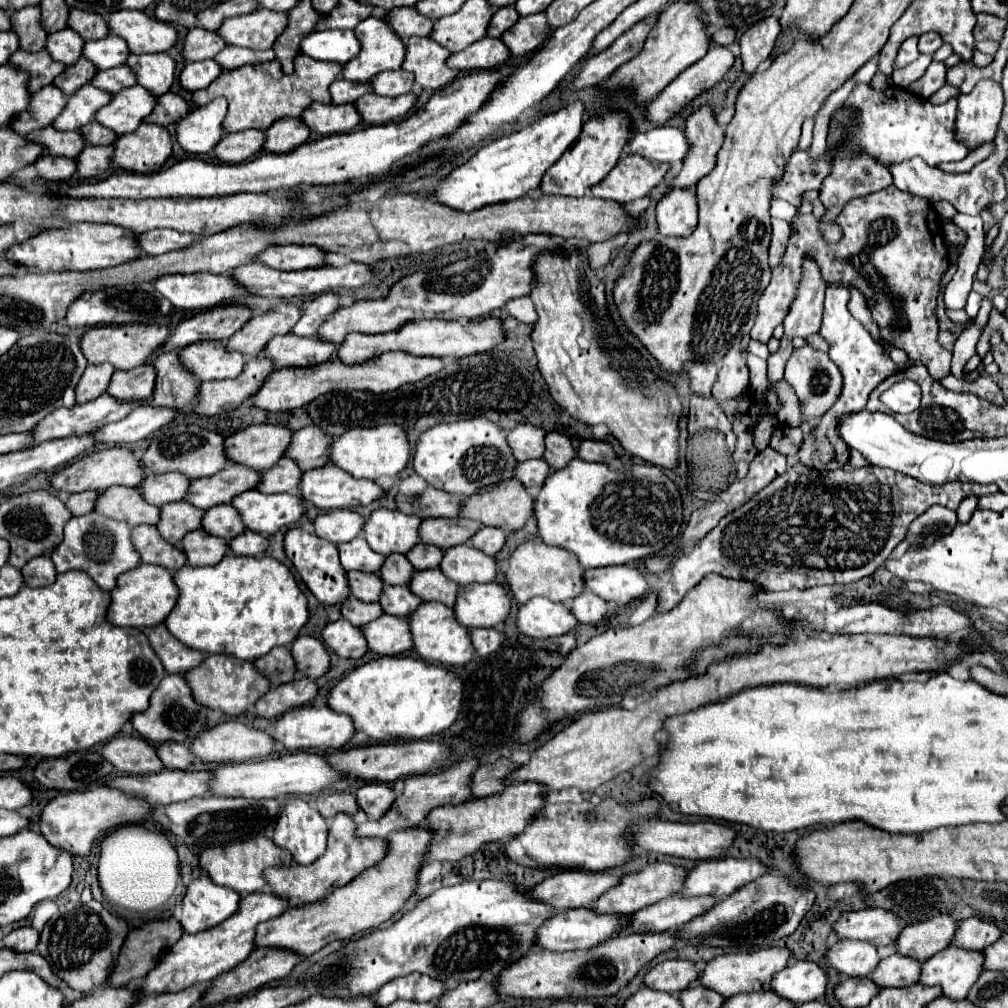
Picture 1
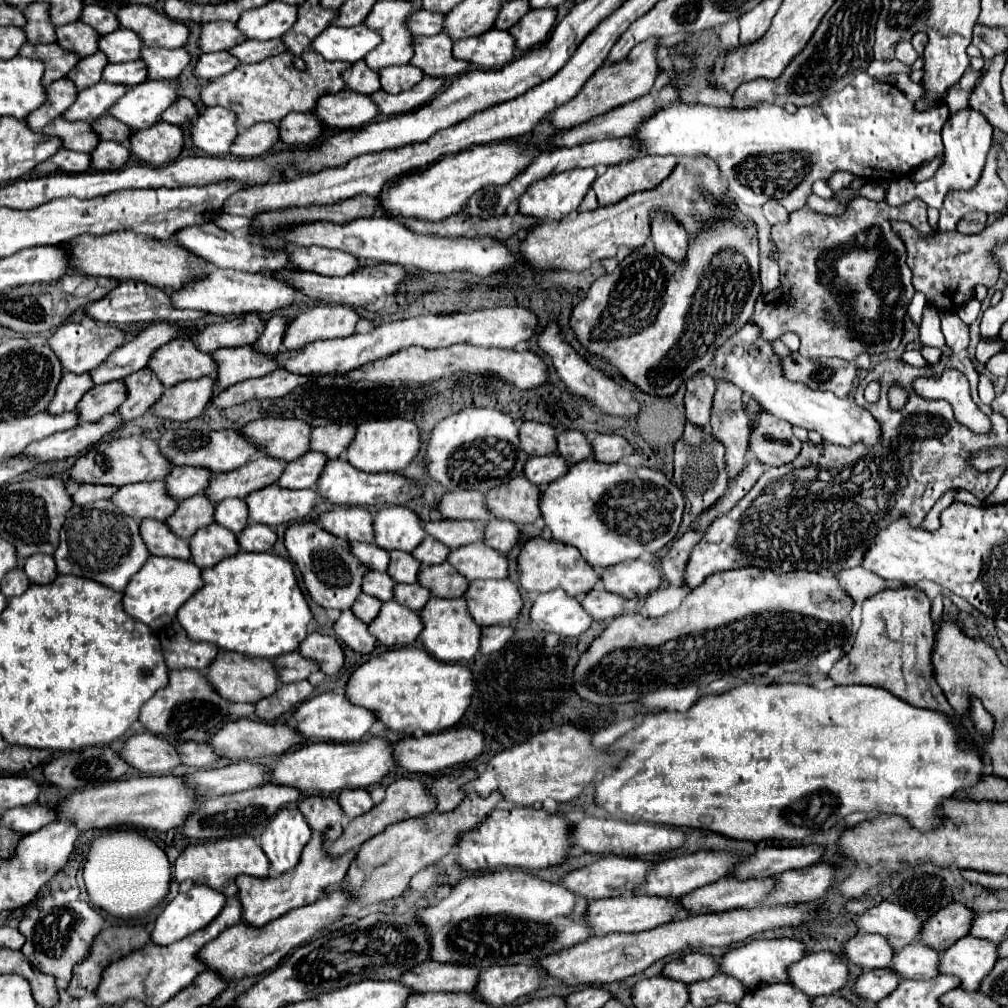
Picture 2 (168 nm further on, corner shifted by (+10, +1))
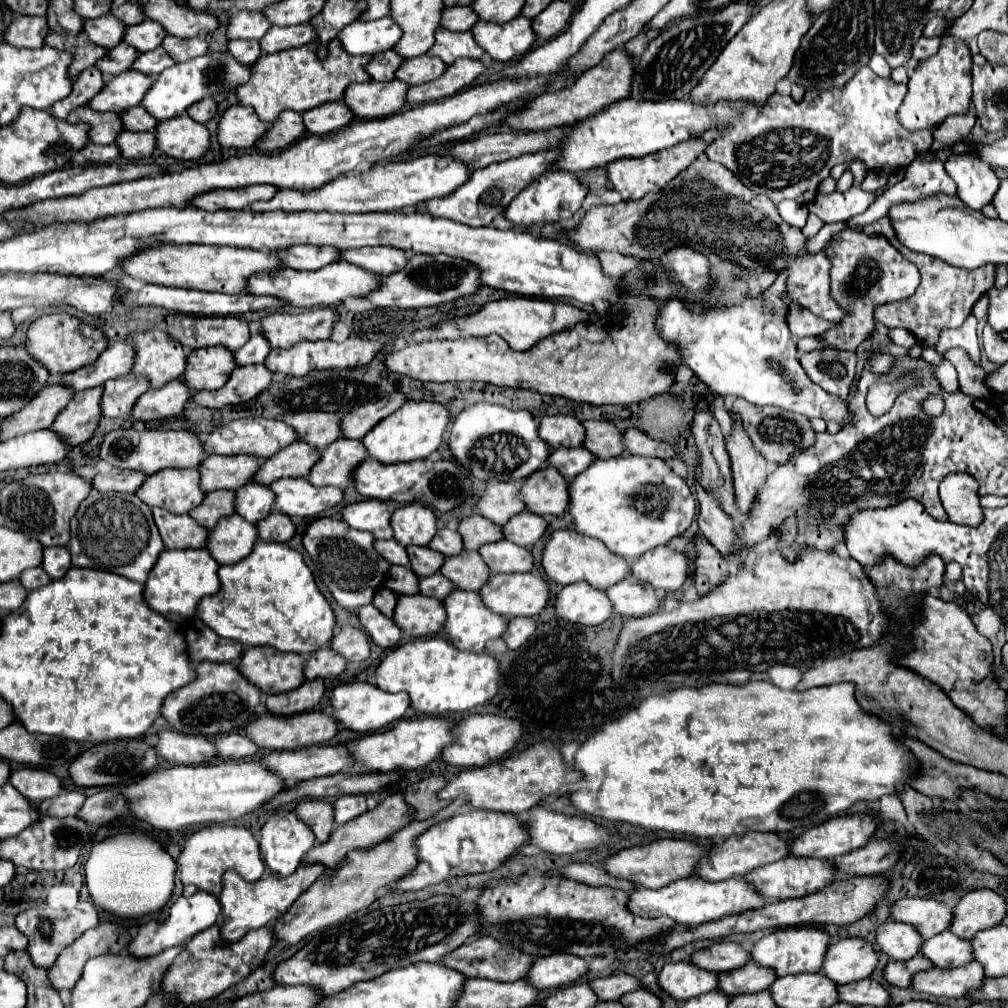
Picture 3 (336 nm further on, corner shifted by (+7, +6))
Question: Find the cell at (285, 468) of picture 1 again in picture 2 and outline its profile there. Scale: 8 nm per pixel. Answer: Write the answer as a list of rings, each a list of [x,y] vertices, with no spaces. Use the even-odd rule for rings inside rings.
[[[309,451],[301,459],[291,461],[287,465],[287,469],[283,471],[283,477],[279,479],[279,485],[287,489],[315,489],[327,461],[329,457],[323,457],[323,453]]]

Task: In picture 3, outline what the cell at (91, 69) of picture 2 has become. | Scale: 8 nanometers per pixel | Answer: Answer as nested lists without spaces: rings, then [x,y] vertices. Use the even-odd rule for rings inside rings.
[[[120,42],[102,60],[98,60],[96,66],[104,76],[110,76],[110,74],[116,76],[130,68],[130,64],[134,62],[134,56],[138,56],[138,52],[134,52],[134,48],[130,48],[126,42]]]

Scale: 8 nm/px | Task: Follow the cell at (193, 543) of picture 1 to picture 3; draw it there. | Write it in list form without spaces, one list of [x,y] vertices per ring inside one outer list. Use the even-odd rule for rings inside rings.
[[[238,514],[218,520],[210,530],[206,548],[218,564],[234,564],[244,558],[256,542],[256,524],[244,522]]]

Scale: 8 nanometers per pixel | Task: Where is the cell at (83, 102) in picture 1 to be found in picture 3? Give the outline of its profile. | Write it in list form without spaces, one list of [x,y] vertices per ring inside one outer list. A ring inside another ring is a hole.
[[[126,70],[112,80],[108,80],[88,106],[98,112],[124,112],[126,108],[138,106],[146,88],[150,88],[152,78],[142,76],[140,72]]]

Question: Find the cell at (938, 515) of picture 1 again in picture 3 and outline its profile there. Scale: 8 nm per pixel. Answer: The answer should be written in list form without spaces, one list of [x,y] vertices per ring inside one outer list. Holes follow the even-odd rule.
[[[966,472],[948,474],[940,484],[940,498],[946,510],[948,522],[974,526],[982,520],[978,482]]]

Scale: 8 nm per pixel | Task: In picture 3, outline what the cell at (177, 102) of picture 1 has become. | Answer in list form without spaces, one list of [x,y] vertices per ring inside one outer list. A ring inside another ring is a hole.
[[[202,98],[200,102],[192,104],[192,106],[186,110],[186,114],[192,116],[192,120],[196,120],[196,122],[200,122],[200,124],[206,124],[206,122],[214,116],[214,112],[216,112],[216,102],[214,102],[212,98]]]

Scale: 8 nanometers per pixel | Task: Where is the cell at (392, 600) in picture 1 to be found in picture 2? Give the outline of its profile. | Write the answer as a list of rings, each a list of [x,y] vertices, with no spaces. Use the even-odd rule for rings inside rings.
[[[397,585],[395,587],[395,601],[401,605],[407,605],[411,609],[423,609],[427,601],[431,599],[431,591],[425,585]]]

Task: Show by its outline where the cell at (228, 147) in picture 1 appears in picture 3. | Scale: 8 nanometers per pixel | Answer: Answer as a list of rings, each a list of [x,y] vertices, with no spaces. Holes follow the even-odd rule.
[[[284,110],[278,116],[278,120],[268,126],[266,134],[262,134],[262,138],[254,144],[254,148],[260,150],[260,152],[282,150],[282,148],[290,146],[292,142],[296,142],[302,134],[304,134],[302,116],[298,112]]]

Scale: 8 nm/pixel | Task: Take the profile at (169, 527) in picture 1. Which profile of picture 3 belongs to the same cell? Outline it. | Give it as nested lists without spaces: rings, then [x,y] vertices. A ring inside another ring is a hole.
[[[214,490],[214,492],[208,492],[204,496],[202,504],[196,506],[194,510],[190,510],[188,514],[204,530],[210,530],[210,528],[214,528],[218,518],[230,516],[234,512],[232,510],[232,502],[234,502],[234,490]]]

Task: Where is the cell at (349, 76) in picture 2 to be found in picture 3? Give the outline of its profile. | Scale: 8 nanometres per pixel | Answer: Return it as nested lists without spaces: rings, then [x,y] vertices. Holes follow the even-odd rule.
[[[386,50],[386,52],[380,52],[378,56],[372,56],[370,64],[366,64],[366,72],[370,74],[372,80],[386,82],[386,80],[394,78],[394,72],[400,62],[402,62],[402,58],[396,52]]]

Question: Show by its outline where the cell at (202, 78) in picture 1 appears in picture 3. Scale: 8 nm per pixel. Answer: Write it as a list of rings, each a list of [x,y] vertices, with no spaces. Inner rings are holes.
[[[230,40],[228,52],[240,62],[240,64],[254,64],[260,56],[260,44],[256,40]]]

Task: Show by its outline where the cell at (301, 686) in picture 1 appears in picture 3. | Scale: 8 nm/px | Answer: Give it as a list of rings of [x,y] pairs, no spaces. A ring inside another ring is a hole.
[[[316,678],[312,682],[304,682],[302,686],[290,690],[290,692],[268,696],[266,708],[268,708],[268,712],[272,712],[276,716],[300,714],[300,712],[312,710],[320,702],[322,694],[324,694],[324,682],[320,678]]]

